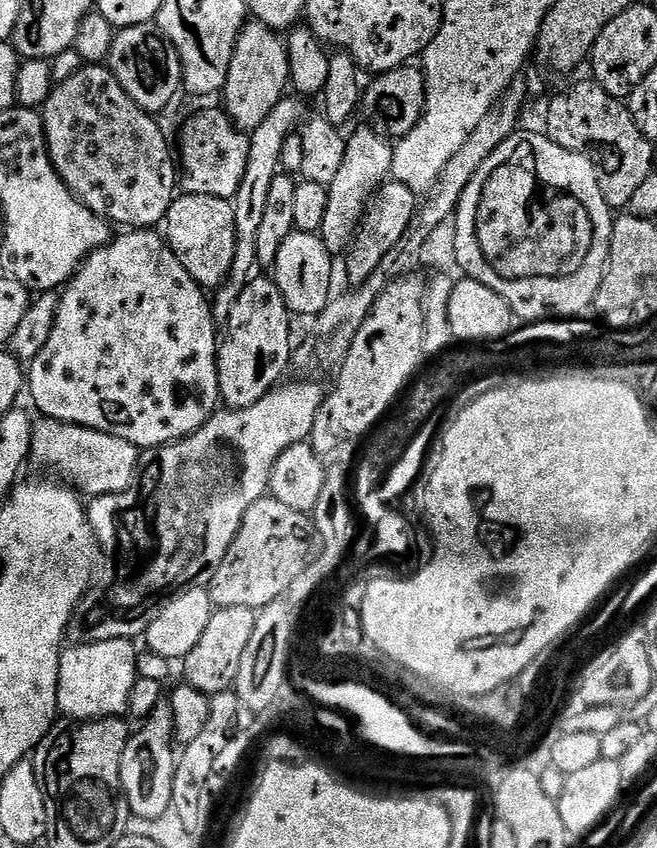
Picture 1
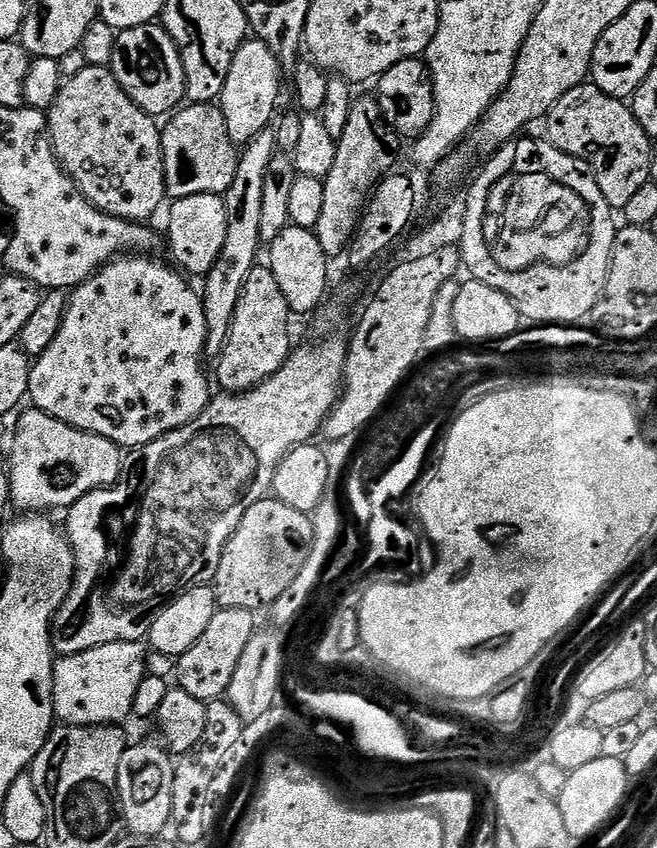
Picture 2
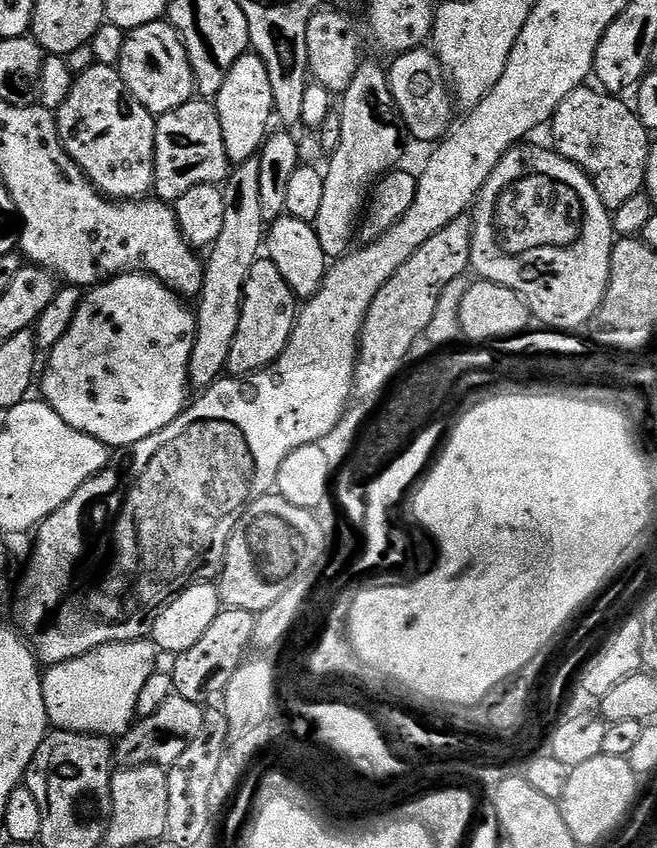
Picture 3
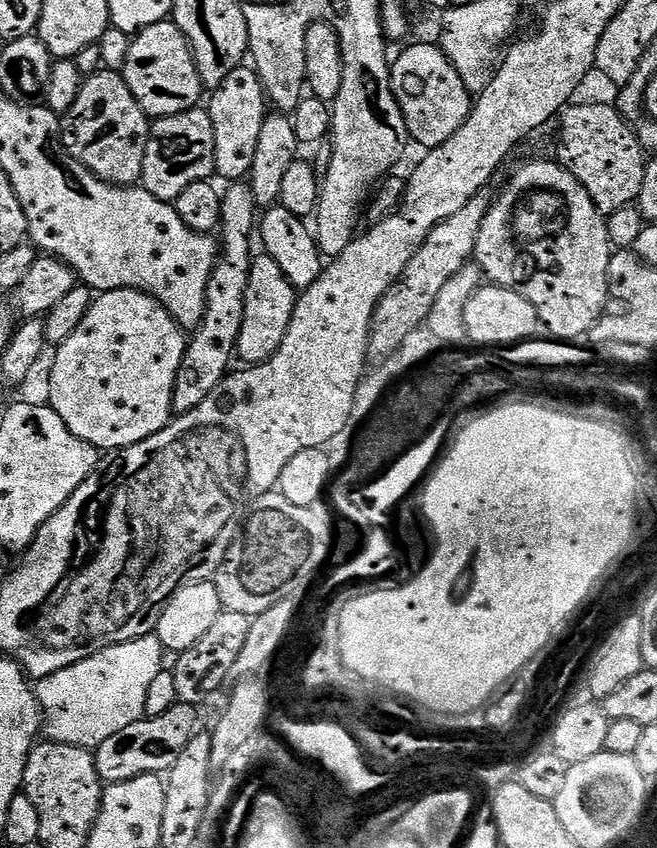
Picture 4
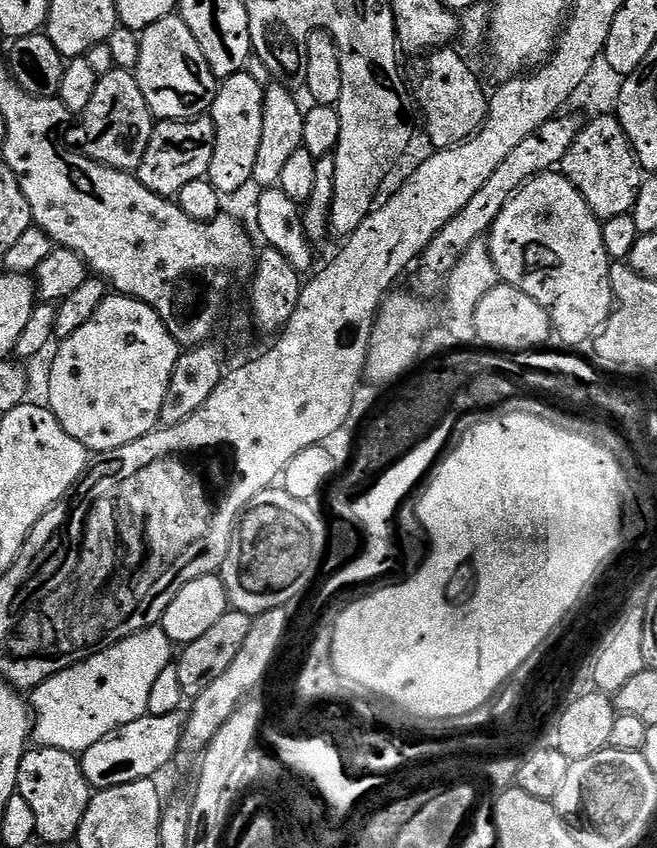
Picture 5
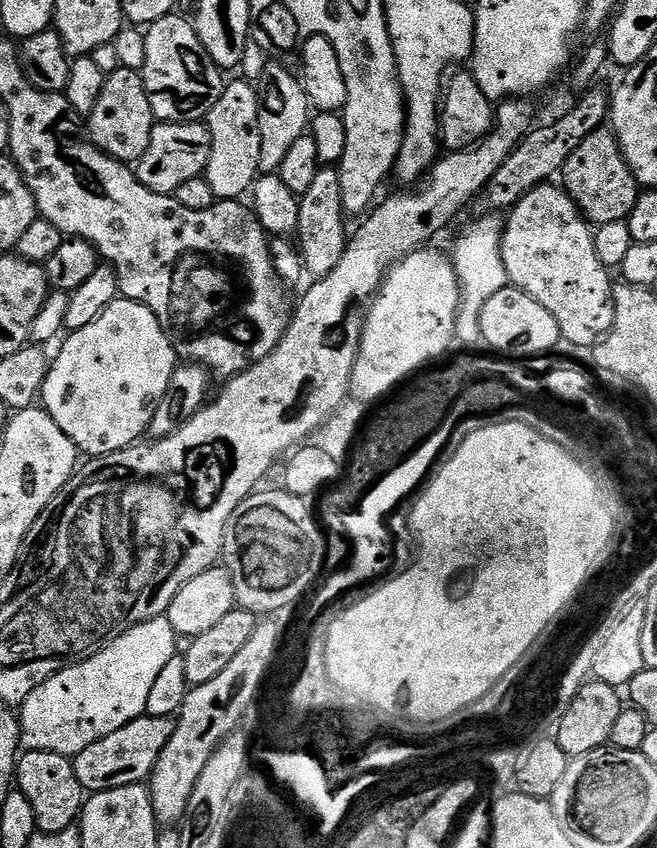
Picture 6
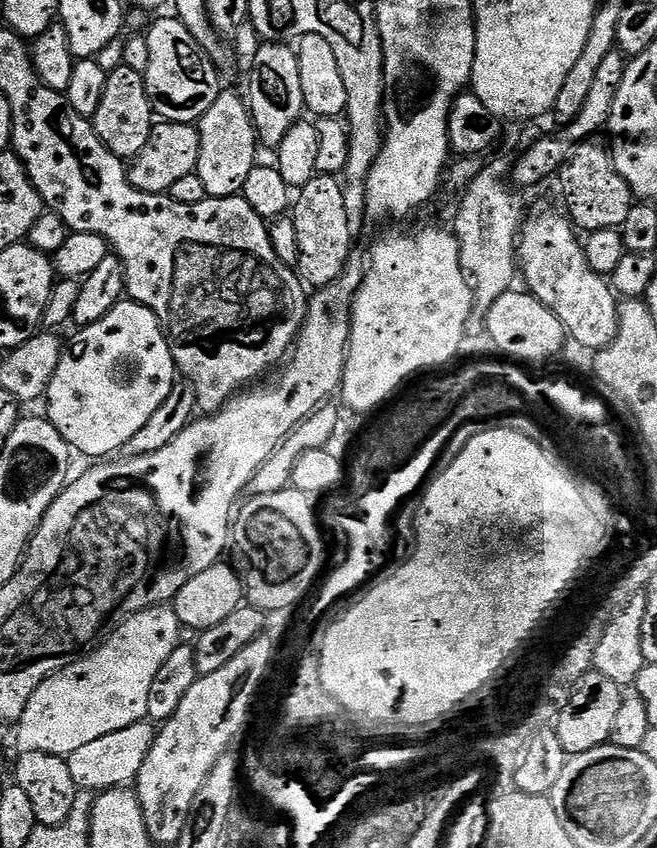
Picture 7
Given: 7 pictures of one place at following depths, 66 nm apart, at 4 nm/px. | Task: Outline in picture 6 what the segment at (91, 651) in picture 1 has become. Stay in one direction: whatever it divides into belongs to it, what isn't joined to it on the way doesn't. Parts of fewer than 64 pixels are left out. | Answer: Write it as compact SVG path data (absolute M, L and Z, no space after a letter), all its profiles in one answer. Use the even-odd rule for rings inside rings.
M162 615L126 630L83 664L72 664L42 682L42 686L33 690L18 708L21 749L24 752L53 752L73 758L91 743L106 738L108 734L121 730L128 723L145 715L146 698L150 698L154 681L166 667L166 662L170 662L170 658L178 654L176 643L178 637L174 626L170 626L167 615Z

